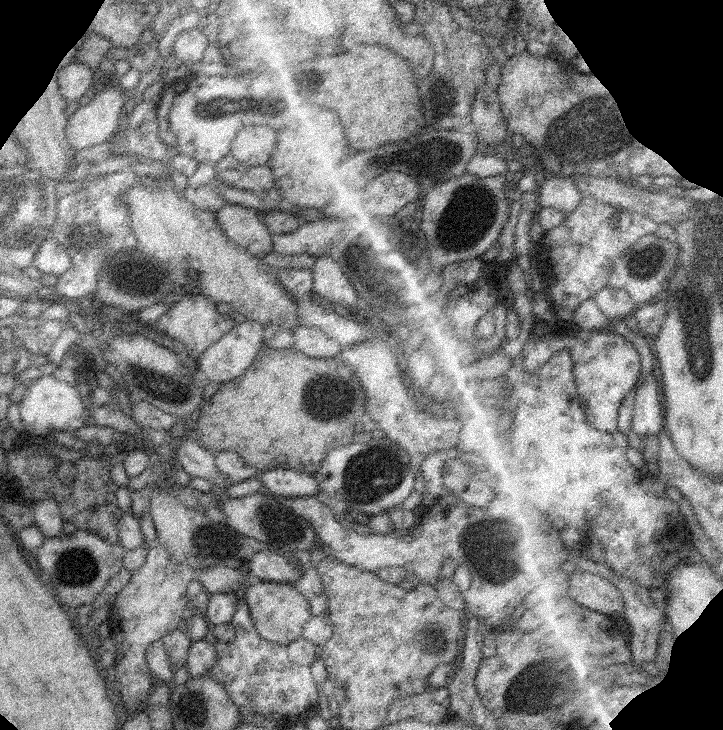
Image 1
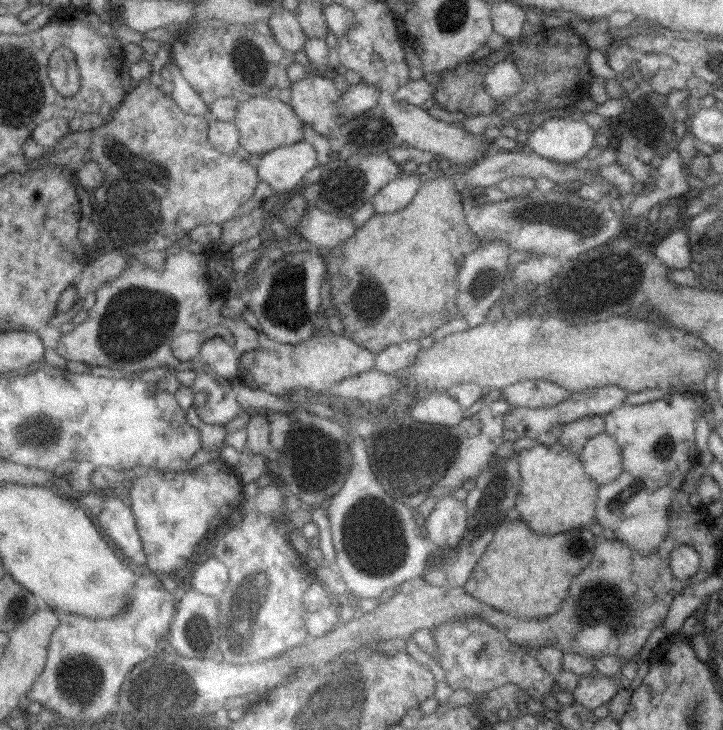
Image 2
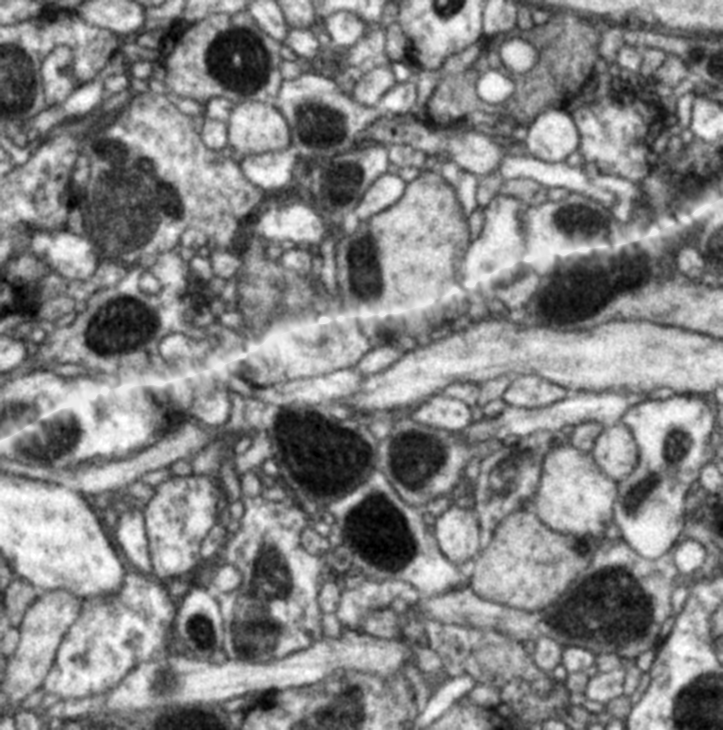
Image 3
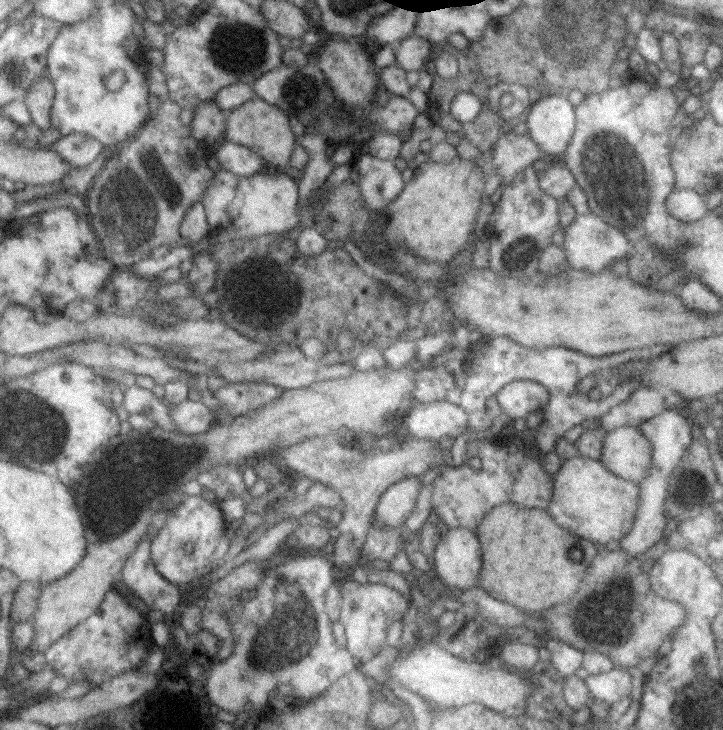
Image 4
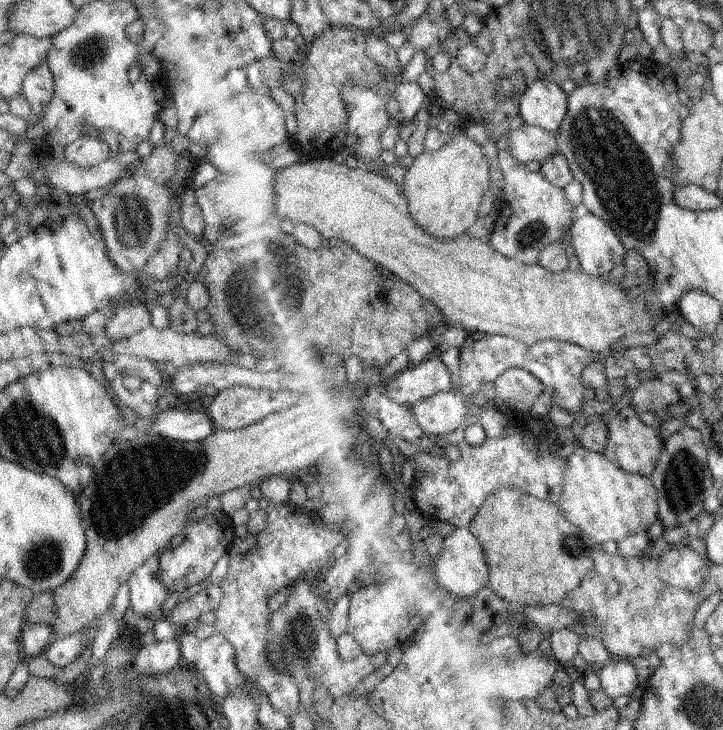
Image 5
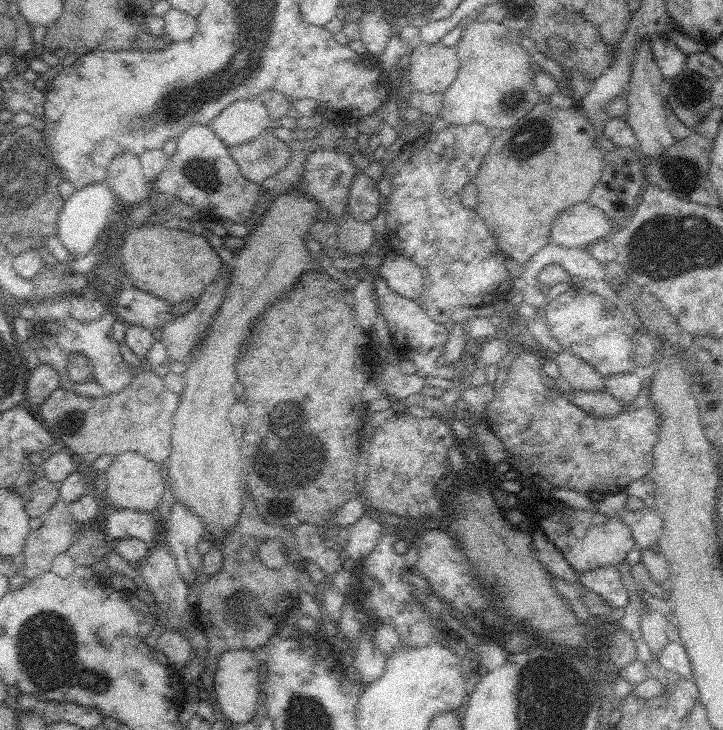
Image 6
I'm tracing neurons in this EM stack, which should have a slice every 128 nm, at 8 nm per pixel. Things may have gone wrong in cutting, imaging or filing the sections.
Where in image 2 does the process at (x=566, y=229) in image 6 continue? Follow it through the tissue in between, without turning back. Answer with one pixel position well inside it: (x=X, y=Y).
(x=447, y=524)

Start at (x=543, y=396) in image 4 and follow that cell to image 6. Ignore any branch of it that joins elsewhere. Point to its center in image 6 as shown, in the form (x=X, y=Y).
(x=364, y=200)

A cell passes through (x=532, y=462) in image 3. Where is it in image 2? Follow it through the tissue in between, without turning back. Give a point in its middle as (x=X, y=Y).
(x=497, y=490)

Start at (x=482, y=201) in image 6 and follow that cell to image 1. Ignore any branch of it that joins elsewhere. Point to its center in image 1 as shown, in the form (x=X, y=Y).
(x=372, y=89)

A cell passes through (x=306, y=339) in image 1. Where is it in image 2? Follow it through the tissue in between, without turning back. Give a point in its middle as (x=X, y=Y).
(x=394, y=360)

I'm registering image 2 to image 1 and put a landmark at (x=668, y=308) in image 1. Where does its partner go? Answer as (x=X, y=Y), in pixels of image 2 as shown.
(x=163, y=608)

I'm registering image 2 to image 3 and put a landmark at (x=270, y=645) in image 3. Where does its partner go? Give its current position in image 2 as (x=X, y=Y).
(x=264, y=647)

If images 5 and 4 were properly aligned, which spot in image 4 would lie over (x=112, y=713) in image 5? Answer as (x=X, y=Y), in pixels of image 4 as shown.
(x=108, y=705)

